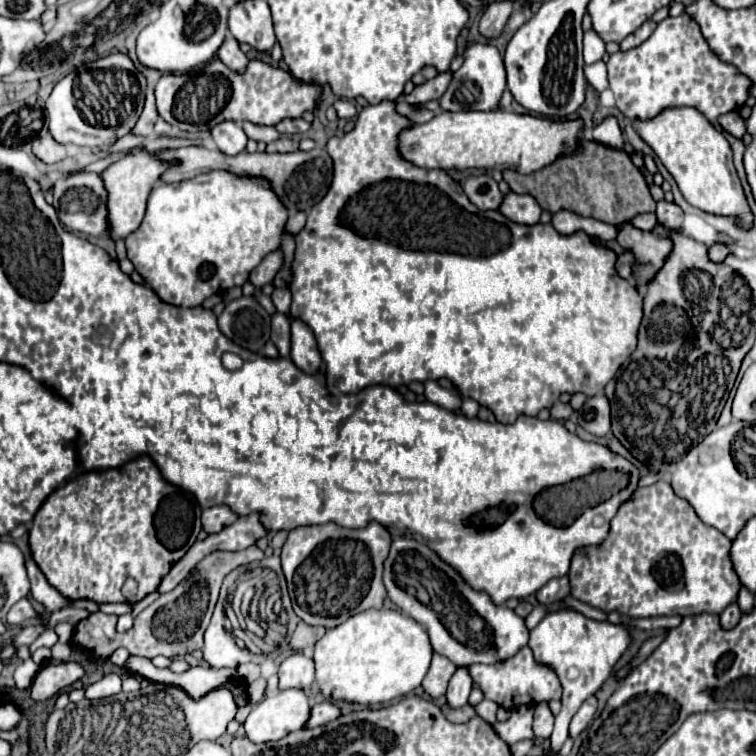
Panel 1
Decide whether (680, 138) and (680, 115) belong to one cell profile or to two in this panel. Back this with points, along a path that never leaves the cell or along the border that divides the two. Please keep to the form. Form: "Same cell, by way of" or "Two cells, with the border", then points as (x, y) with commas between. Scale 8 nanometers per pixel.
Same cell, by way of (679, 126)

